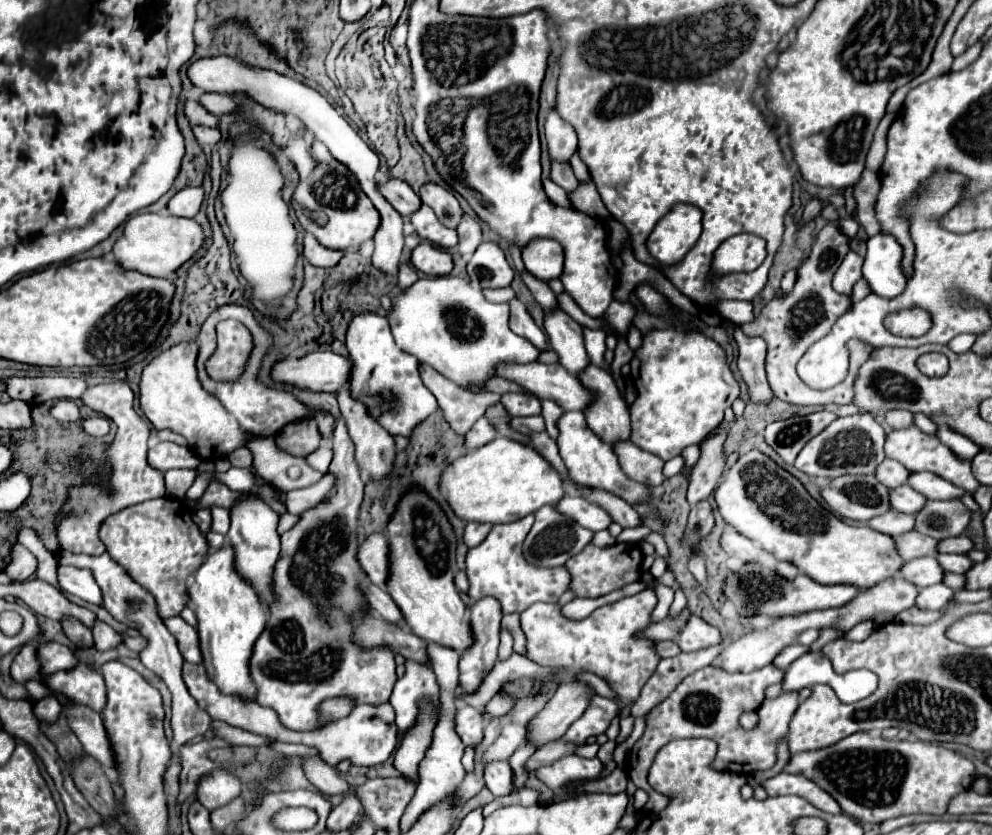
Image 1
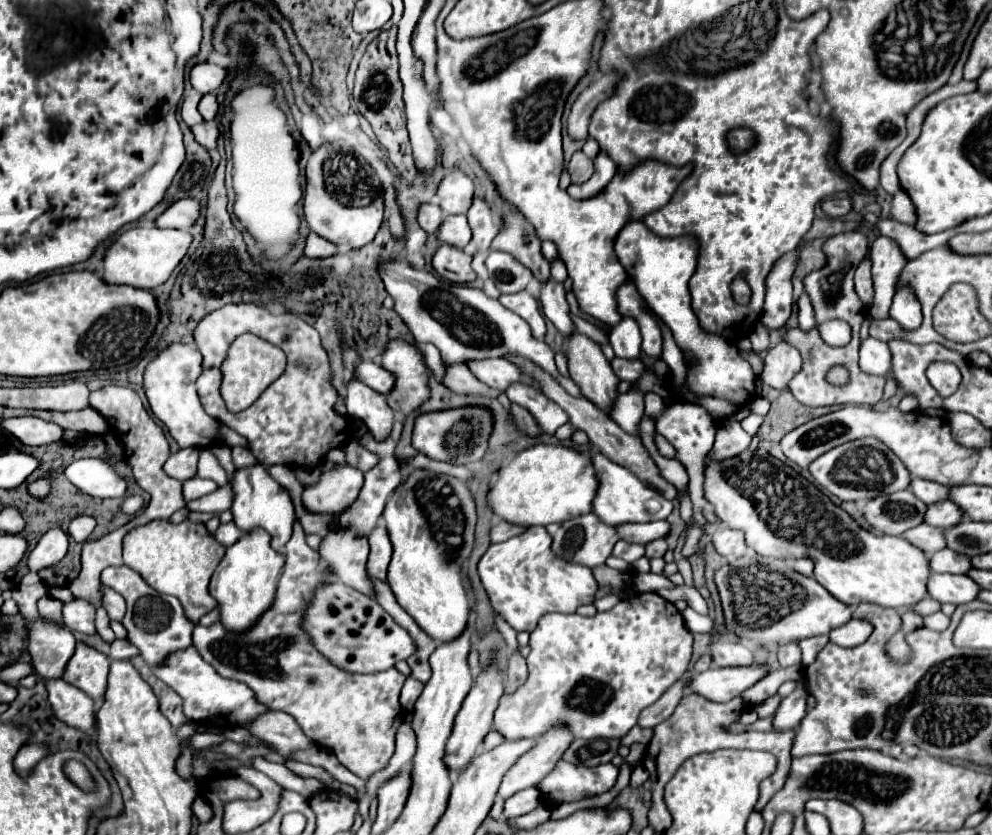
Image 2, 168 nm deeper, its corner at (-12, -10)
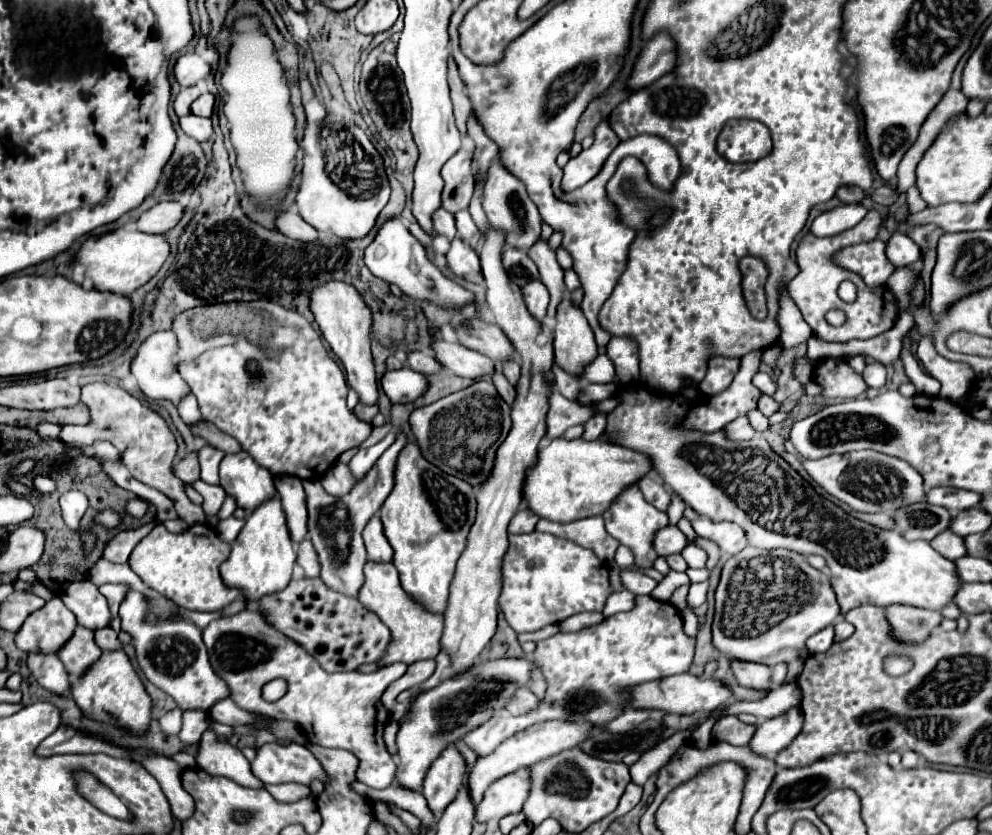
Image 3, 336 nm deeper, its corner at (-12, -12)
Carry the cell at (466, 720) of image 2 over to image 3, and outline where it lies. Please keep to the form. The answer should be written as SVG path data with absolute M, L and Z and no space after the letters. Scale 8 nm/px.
M450 744L442 750L442 754L434 760L430 766L426 778L424 778L424 798L428 800L428 808L440 816L444 808L456 798L458 790L462 788L462 782L466 778L466 760L460 754L458 744Z

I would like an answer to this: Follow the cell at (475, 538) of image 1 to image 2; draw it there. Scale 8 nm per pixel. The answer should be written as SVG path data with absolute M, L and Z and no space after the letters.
M500 520L500 522L496 522L496 524L492 526L490 540L492 540L492 544L496 544L496 542L502 542L502 540L508 540L508 538L512 538L512 536L522 534L524 530L526 530L524 526L516 526L516 524L510 524L510 522Z

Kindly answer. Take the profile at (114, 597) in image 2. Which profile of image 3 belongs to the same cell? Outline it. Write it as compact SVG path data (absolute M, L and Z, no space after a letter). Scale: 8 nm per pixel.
M134 590L126 592L120 604L122 630L126 630L134 638L138 666L144 672L144 676L154 686L158 686L168 696L172 696L176 704L182 708L182 712L202 710L208 714L214 704L218 704L224 698L230 698L228 684L220 676L216 676L216 672L208 662L206 646L202 642L202 632L194 628L194 624L184 620L170 620L170 624L150 626L144 622L146 608L148 606L142 594Z

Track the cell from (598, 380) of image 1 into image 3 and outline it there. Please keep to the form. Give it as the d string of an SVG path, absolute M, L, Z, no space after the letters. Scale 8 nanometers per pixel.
M566 296L562 306L558 306L556 314L554 360L564 372L580 378L586 366L592 364L596 356L598 346L594 334L586 324L586 318L580 308L572 306Z

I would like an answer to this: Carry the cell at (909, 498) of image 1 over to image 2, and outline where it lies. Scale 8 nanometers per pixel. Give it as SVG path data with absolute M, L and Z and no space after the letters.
M946 500L946 502L932 504L928 508L928 512L926 512L926 524L948 530L948 526L956 526L962 520L962 516L964 516L964 512L954 502Z

